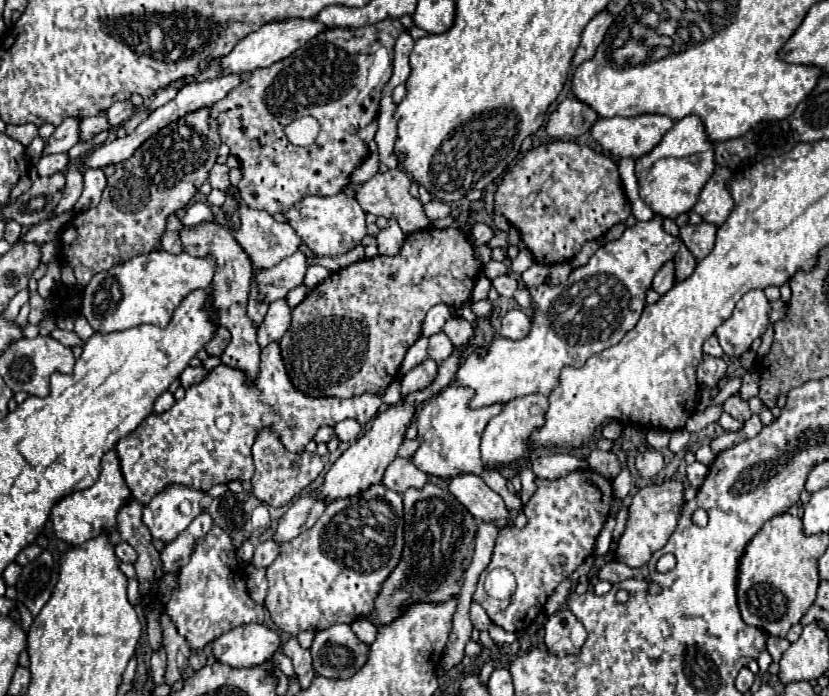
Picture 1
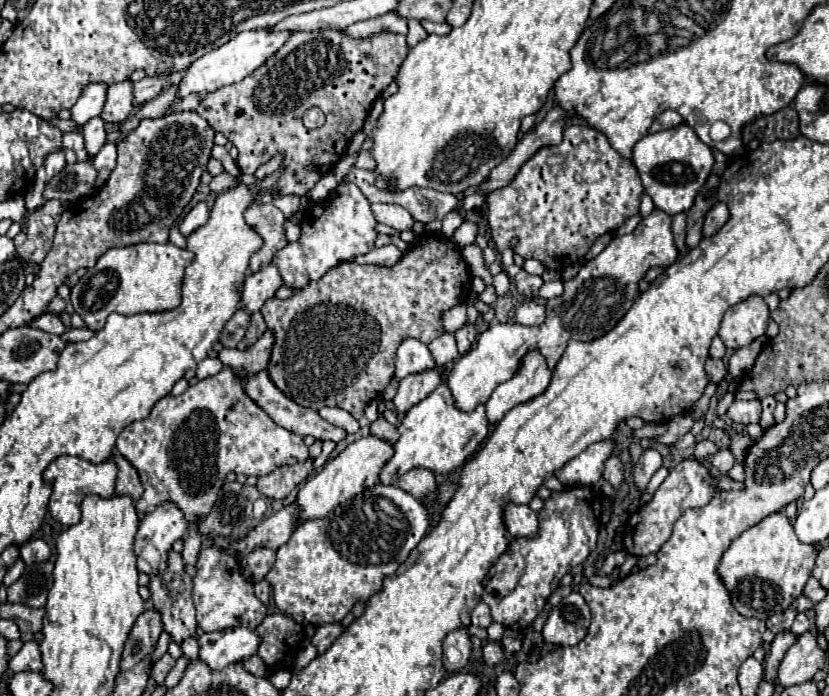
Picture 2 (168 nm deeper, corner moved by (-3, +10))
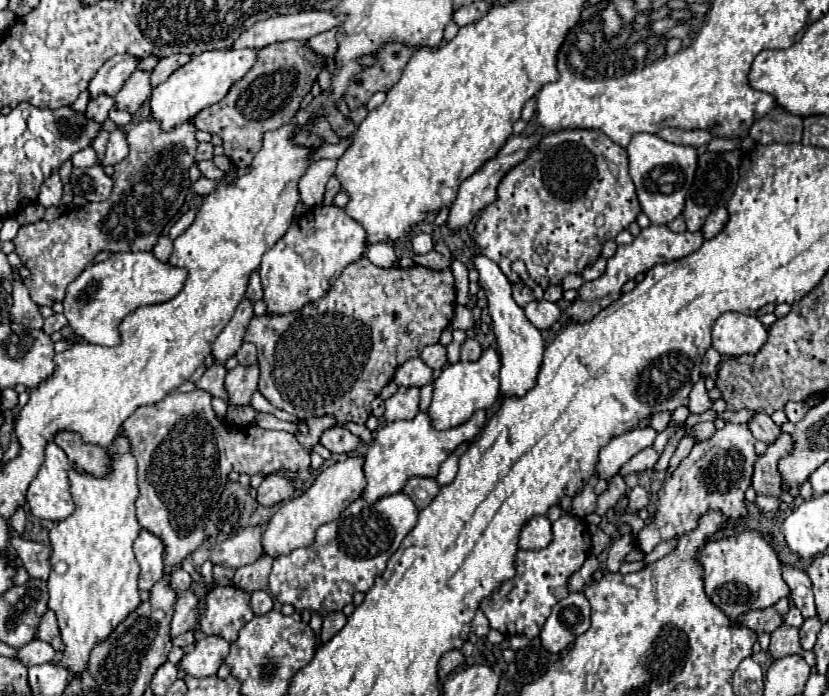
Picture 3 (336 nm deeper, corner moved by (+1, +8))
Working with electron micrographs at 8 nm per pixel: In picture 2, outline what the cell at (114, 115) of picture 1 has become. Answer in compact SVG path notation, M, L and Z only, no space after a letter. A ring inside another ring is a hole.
M143 78L133 84L133 106L141 106L161 94L169 78Z

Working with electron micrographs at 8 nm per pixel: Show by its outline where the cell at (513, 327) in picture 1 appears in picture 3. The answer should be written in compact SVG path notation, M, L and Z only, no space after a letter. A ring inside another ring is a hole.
M529 302L525 308L525 316L539 328L539 330L547 330L553 322L557 322L561 318L561 310L555 302Z

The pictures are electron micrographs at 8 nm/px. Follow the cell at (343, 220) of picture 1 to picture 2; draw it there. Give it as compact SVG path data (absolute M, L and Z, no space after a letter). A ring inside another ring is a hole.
M339 182L337 188L329 194L327 200L319 204L311 204L301 218L301 238L295 244L287 244L273 256L273 264L279 266L281 278L285 286L303 288L307 282L321 278L333 266L357 256L365 254L373 248L377 232L373 230L377 224L369 200L353 182Z

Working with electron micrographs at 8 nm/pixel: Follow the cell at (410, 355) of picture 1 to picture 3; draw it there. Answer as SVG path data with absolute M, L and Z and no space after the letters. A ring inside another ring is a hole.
M413 358L413 360L407 360L405 364L401 364L397 368L393 382L397 386L423 388L425 384L433 382L433 370L421 358Z

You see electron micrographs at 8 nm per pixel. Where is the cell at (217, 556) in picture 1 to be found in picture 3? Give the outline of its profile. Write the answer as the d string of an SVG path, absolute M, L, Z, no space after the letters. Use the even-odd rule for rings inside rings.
M213 584L205 596L205 608L199 618L207 636L221 636L227 642L237 640L239 630L255 616L249 606L249 594L241 588L221 588Z

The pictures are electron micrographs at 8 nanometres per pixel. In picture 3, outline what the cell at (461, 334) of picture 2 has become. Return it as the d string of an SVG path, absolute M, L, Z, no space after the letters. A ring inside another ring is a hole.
M467 338L465 344L461 346L461 360L463 362L475 362L481 358L481 352L483 352L481 344L475 338Z

